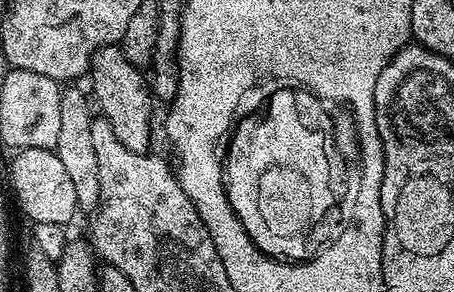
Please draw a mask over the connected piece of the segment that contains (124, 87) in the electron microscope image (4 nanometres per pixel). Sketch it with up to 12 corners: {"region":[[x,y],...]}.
{"region":[[120,46],[93,54],[93,95],[115,137],[146,154],[155,100]]}

